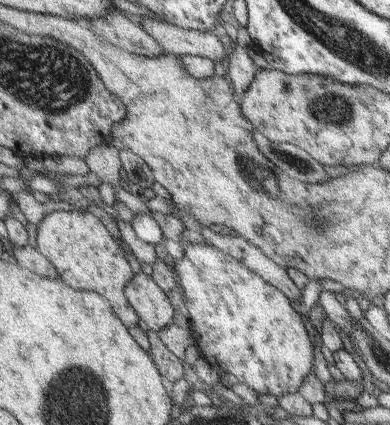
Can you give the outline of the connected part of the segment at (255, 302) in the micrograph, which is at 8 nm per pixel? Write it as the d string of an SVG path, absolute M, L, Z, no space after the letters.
M182 242L183 256L174 261L173 268L178 278L181 298L188 311L191 342L206 362L212 363L226 374L232 374L238 382L257 394L272 394L276 398L298 390L300 382L312 368L312 344L306 336L306 328L300 314L292 310L286 296L257 274L210 246L208 242Z

